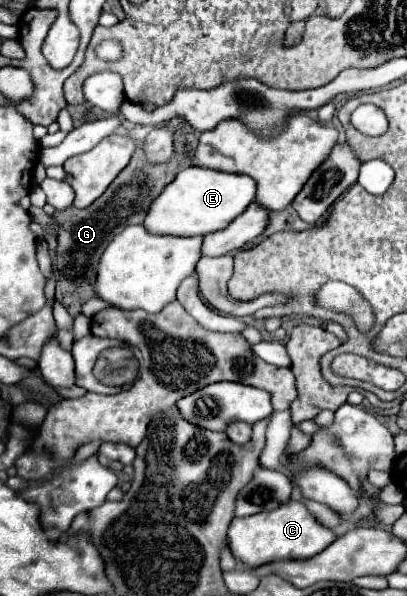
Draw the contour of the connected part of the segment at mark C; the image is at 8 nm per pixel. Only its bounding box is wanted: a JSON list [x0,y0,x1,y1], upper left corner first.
[228,501,334,569]

